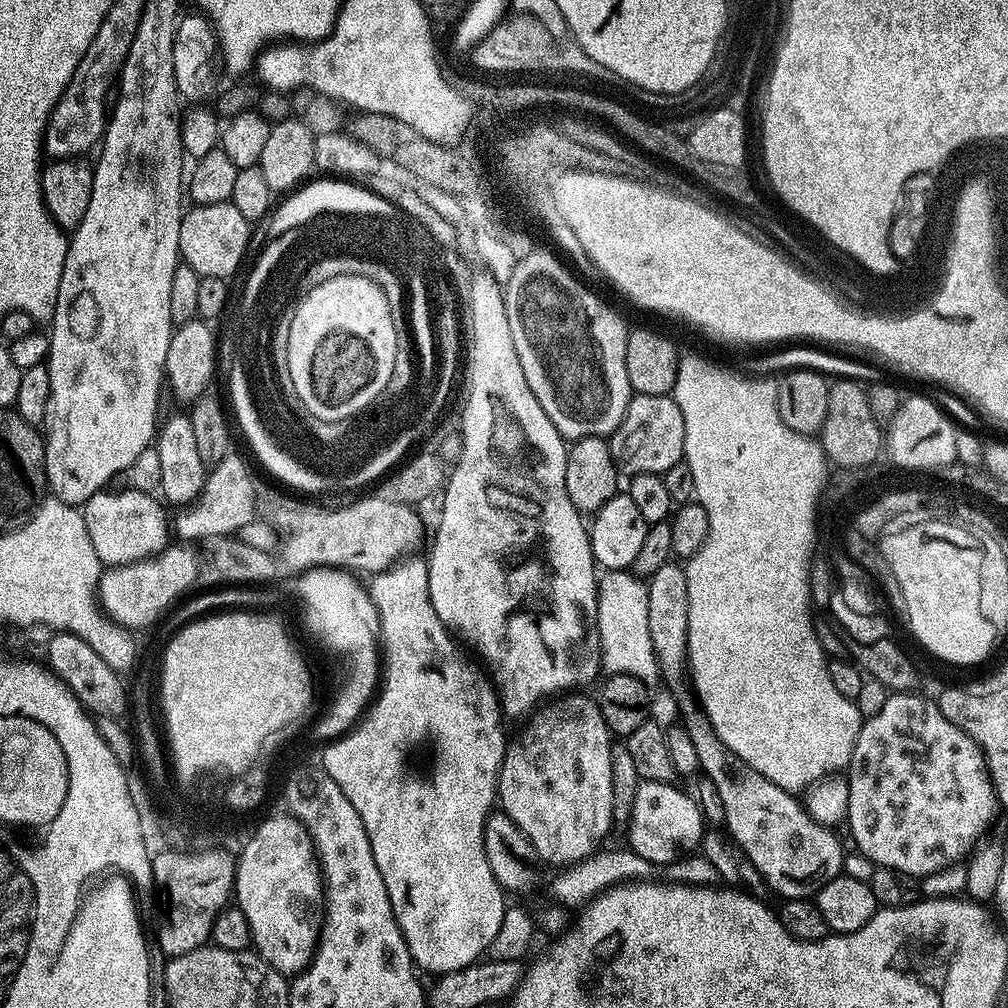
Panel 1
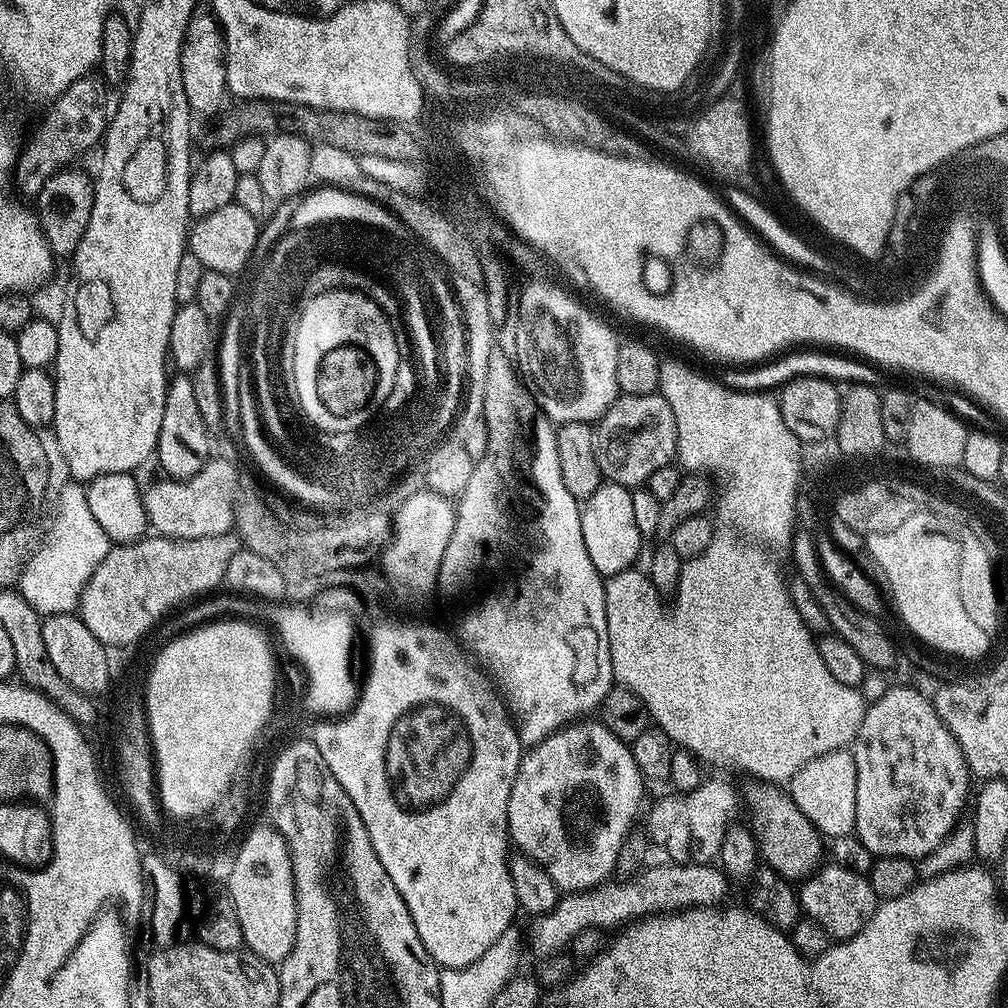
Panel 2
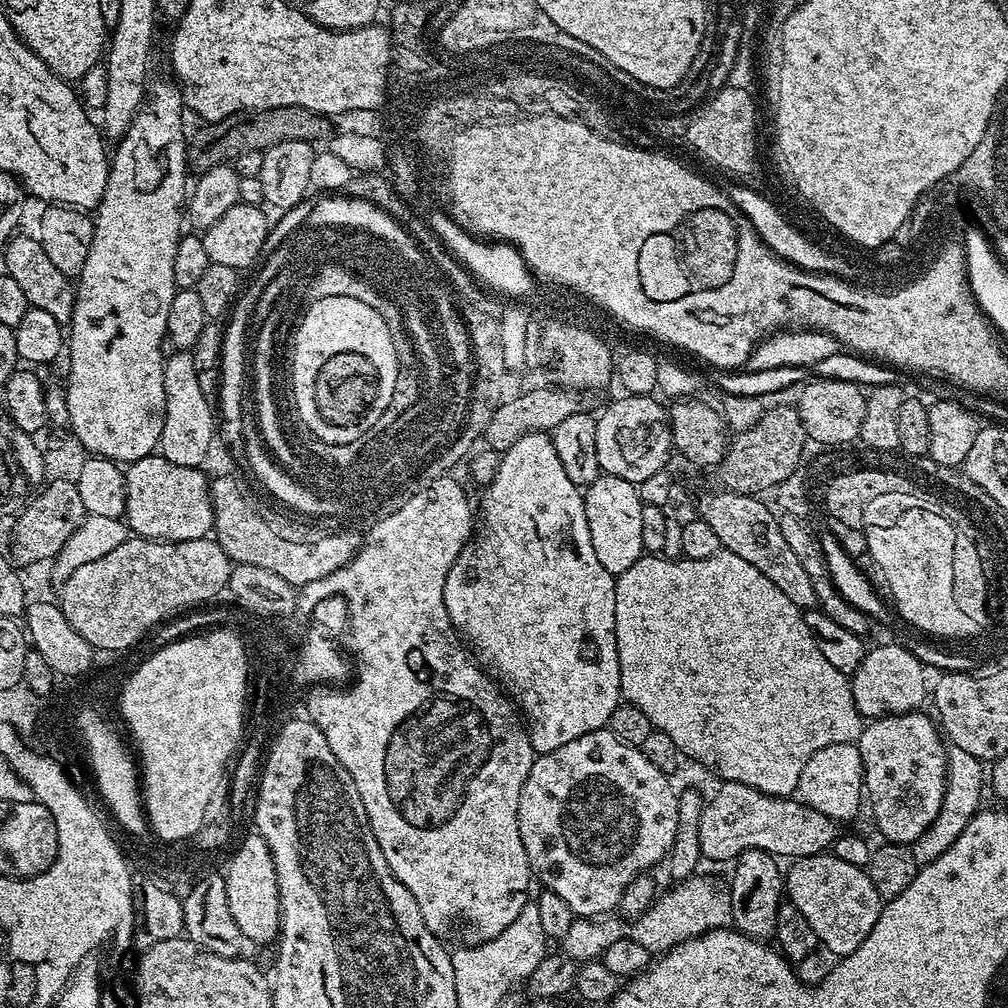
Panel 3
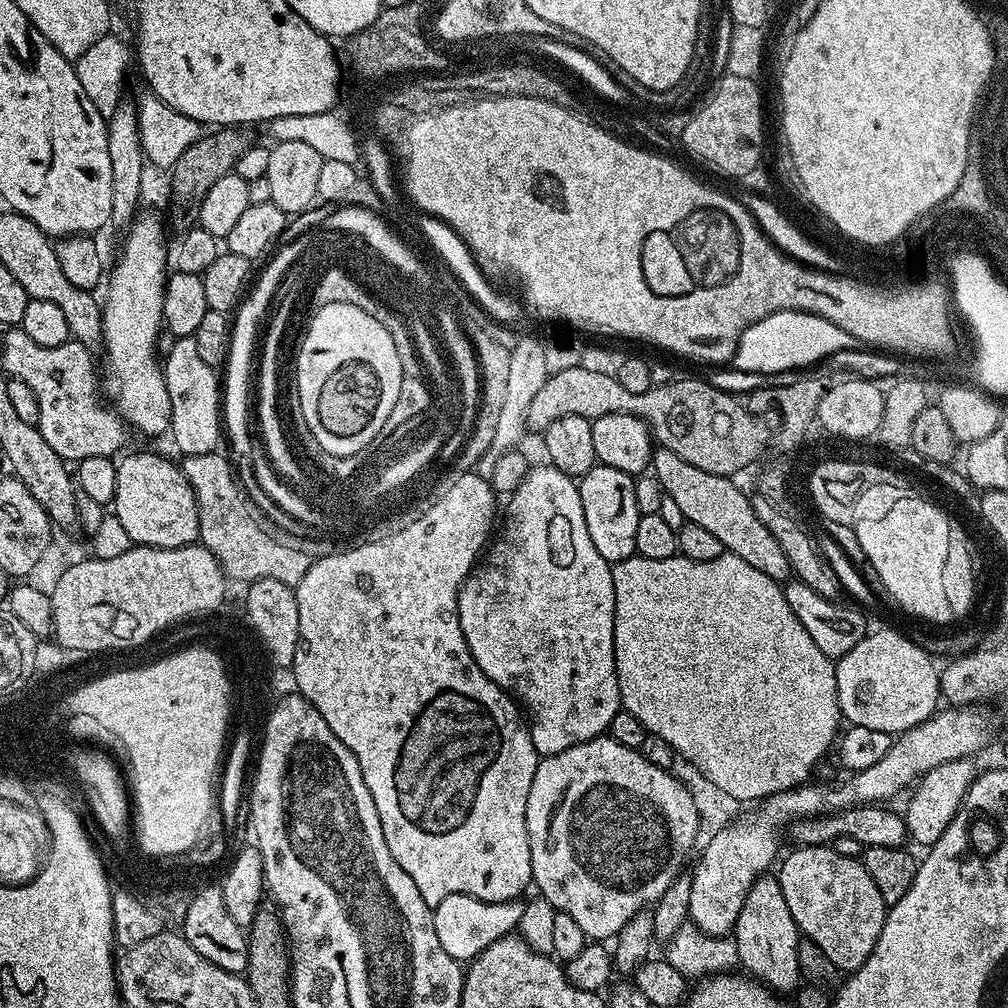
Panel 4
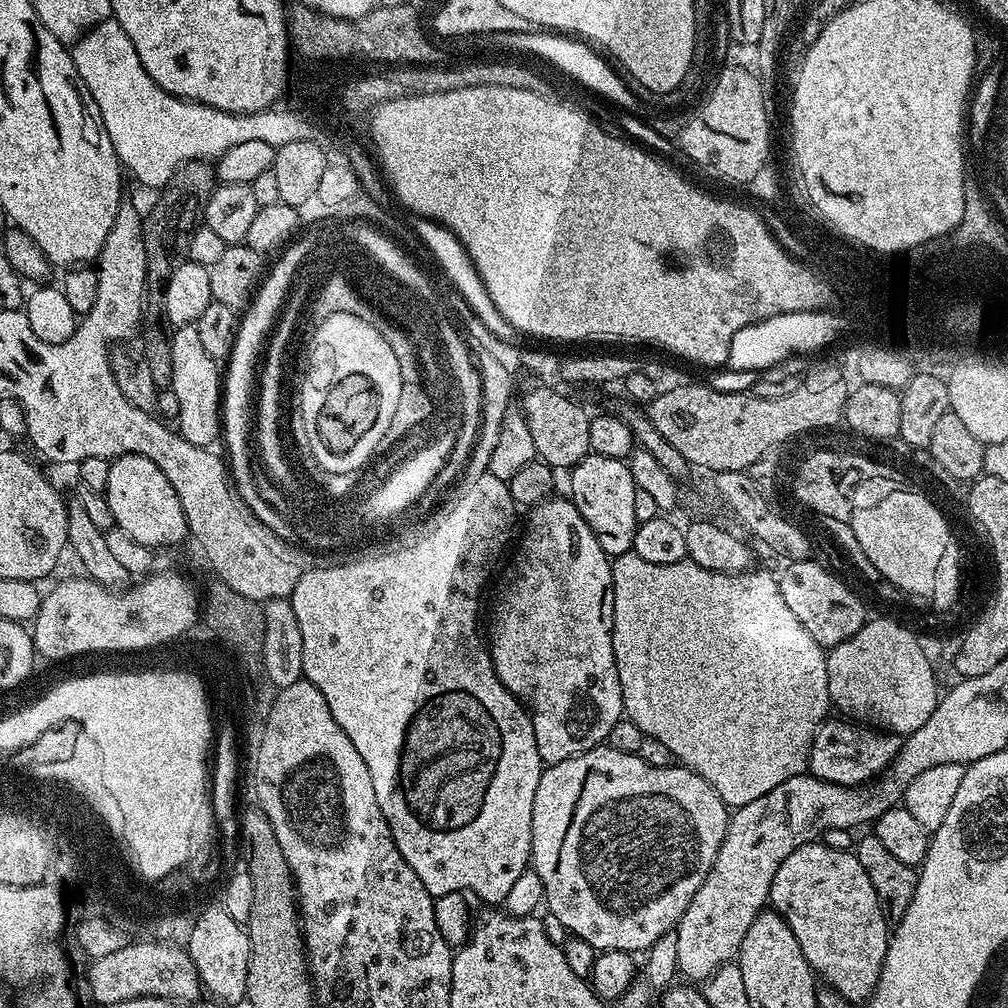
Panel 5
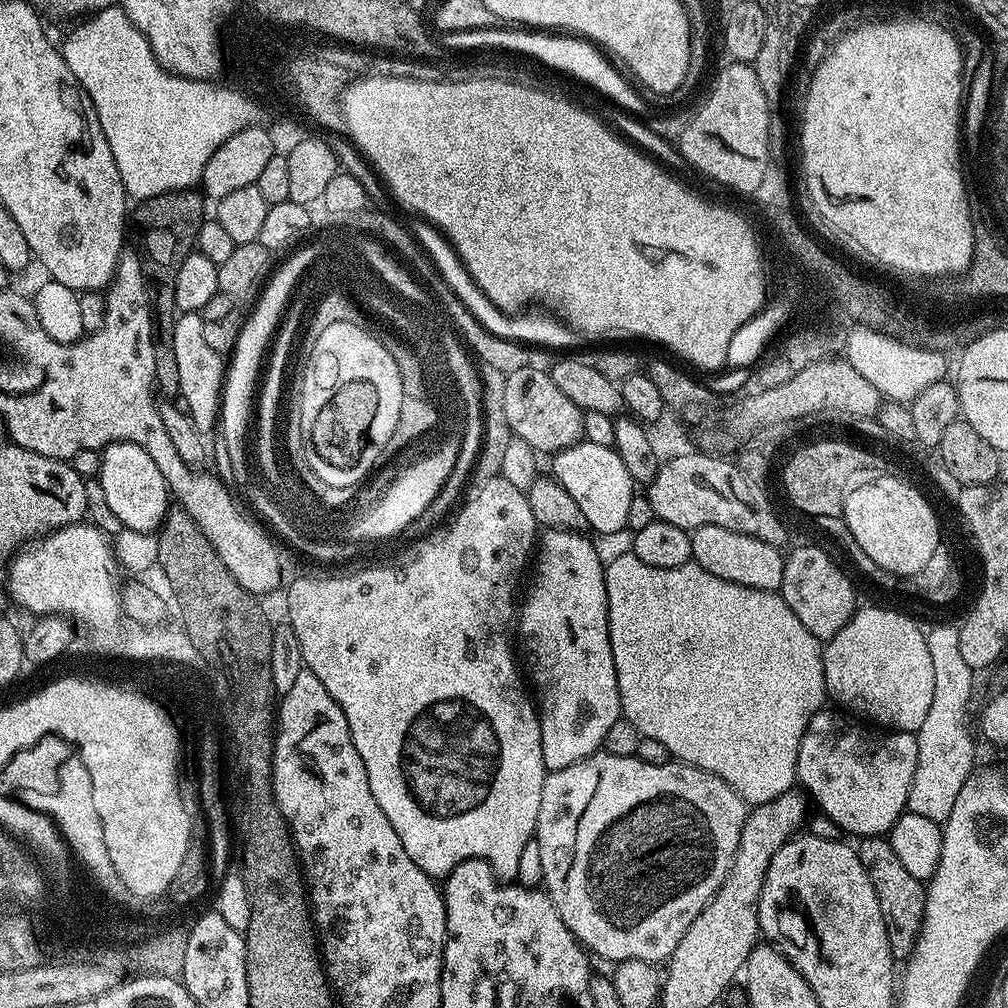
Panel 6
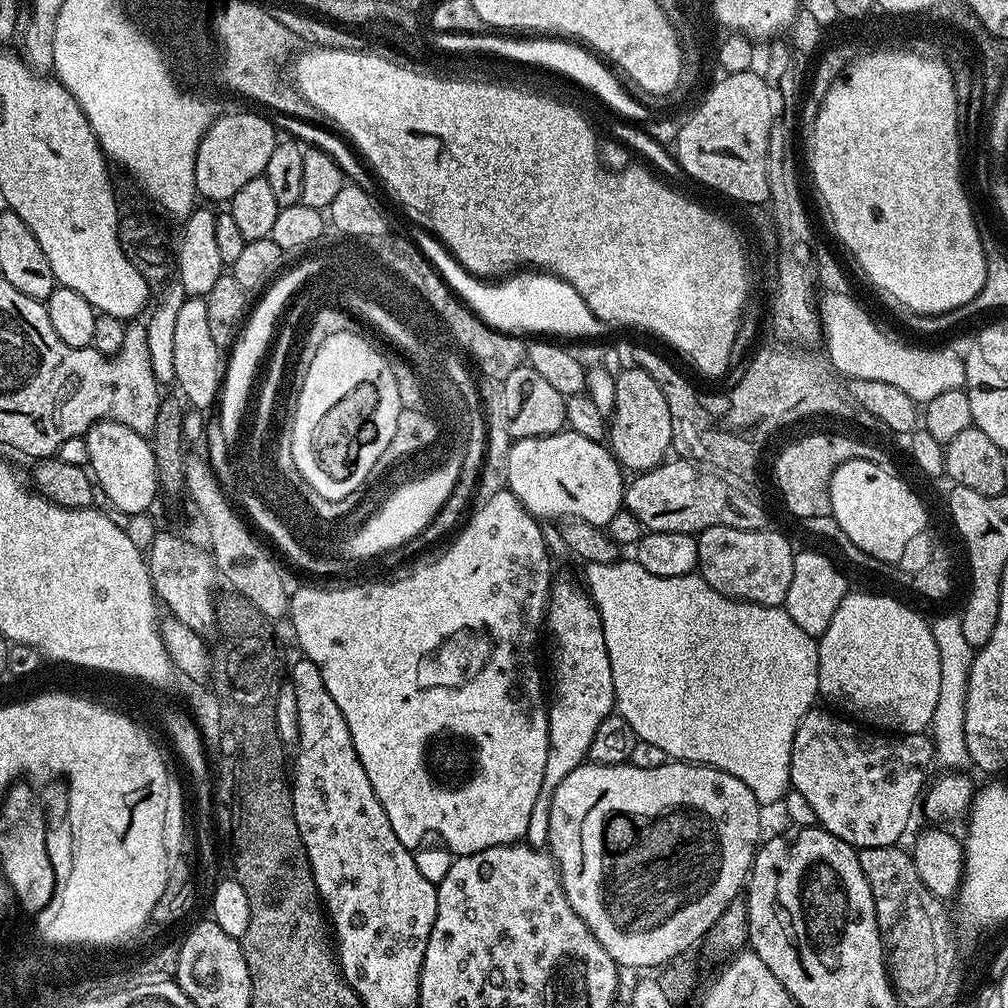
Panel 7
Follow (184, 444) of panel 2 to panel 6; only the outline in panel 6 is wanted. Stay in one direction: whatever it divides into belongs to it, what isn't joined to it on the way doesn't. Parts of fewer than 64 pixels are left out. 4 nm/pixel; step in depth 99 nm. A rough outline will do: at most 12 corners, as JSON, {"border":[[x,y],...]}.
{"border":[[180,312],[173,346],[179,397],[195,428],[220,418],[225,357],[202,335],[198,312]]}

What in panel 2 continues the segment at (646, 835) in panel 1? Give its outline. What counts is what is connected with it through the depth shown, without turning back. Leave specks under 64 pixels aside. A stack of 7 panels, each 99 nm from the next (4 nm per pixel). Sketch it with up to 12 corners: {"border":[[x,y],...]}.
{"border":[[724,780],[652,808],[650,836],[678,864],[712,864],[742,812]]}

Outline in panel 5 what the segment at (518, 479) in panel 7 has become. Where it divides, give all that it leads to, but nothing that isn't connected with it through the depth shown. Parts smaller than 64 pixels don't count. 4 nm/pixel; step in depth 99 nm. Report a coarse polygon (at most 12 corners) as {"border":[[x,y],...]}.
{"border":[[589,454],[570,499],[609,558],[631,552],[637,487],[627,463]]}

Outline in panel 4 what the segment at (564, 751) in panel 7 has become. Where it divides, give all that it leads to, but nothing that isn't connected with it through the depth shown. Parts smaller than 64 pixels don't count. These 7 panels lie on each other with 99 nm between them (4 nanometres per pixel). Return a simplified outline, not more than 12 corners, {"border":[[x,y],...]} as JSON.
{"border":[[547,462],[460,587],[537,757],[622,711],[612,565]]}

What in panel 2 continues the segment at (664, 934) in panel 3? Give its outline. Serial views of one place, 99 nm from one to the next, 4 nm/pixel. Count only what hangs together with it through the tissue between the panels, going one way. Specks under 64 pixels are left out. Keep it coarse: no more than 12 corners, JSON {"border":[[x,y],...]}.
{"border":[[712,864],[645,867],[561,895],[526,932],[536,958],[591,928],[710,908],[730,881]]}

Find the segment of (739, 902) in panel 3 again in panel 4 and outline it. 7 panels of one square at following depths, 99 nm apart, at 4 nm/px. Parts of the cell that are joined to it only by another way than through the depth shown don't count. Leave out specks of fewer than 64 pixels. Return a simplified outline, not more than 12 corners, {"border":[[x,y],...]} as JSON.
{"border":[[775,875],[742,902],[739,967],[777,994],[800,988],[802,933]]}

